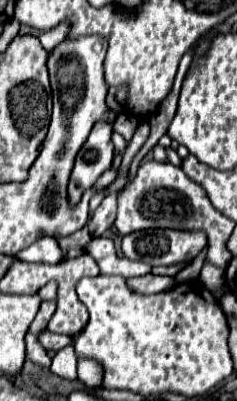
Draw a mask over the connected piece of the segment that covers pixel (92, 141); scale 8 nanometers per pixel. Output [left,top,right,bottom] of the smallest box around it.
[68,121,114,205]

